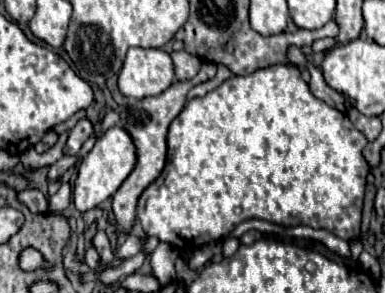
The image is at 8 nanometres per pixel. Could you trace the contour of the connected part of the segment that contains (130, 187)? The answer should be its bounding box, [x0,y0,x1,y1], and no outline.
[113,62,217,232]

